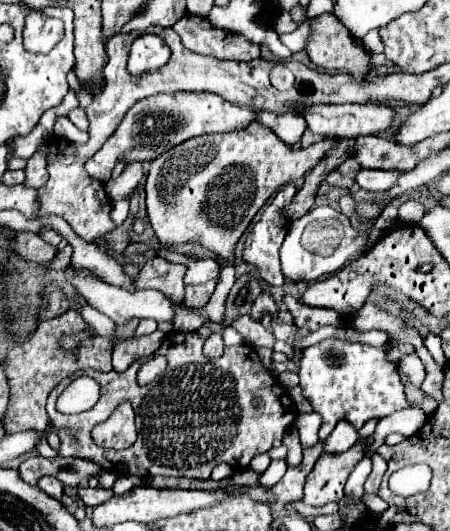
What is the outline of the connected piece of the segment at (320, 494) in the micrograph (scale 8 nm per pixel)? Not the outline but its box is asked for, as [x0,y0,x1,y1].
[304,439,364,505]

